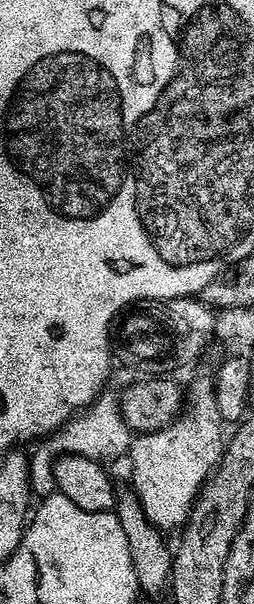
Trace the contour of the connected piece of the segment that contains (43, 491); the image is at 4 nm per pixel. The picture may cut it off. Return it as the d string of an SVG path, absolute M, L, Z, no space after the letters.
M97 397L92 402L96 409L88 406L92 413L88 412L88 417L75 416L68 424L57 429L55 433L43 438L36 450L30 453L30 484L33 494L37 498L43 499L53 492L54 485L52 479L52 467L56 463L57 457L63 457L69 453L89 457L95 461L107 462L107 457L121 457L127 454L134 433L132 430L124 433L127 423L116 421L116 410L120 405L112 405L112 397Z

